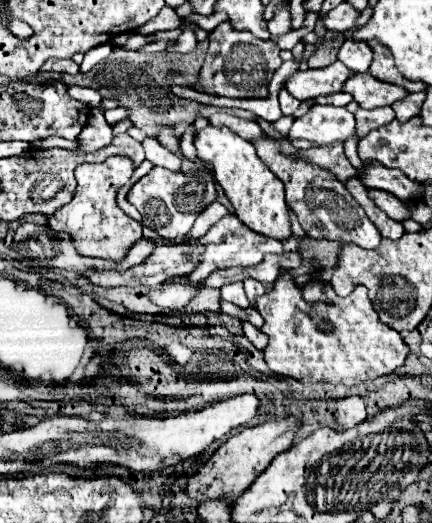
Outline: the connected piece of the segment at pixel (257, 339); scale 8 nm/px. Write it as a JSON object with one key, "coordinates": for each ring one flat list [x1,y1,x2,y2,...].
{"coordinates":[[244,320,242,326,244,326,244,334,246,334,246,338,248,338,248,340,258,348,258,350,264,350,264,344,268,342,266,336,264,336,264,332,262,332,260,328,252,326,248,320]]}

